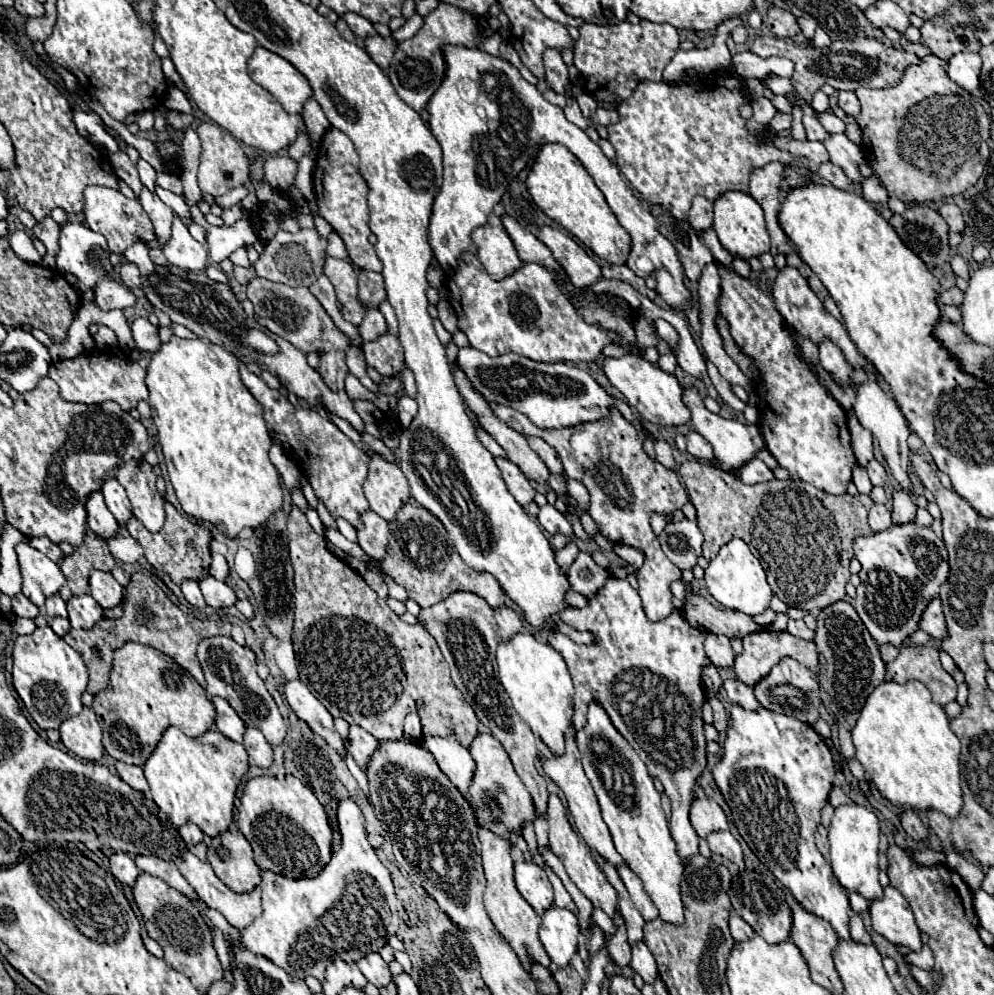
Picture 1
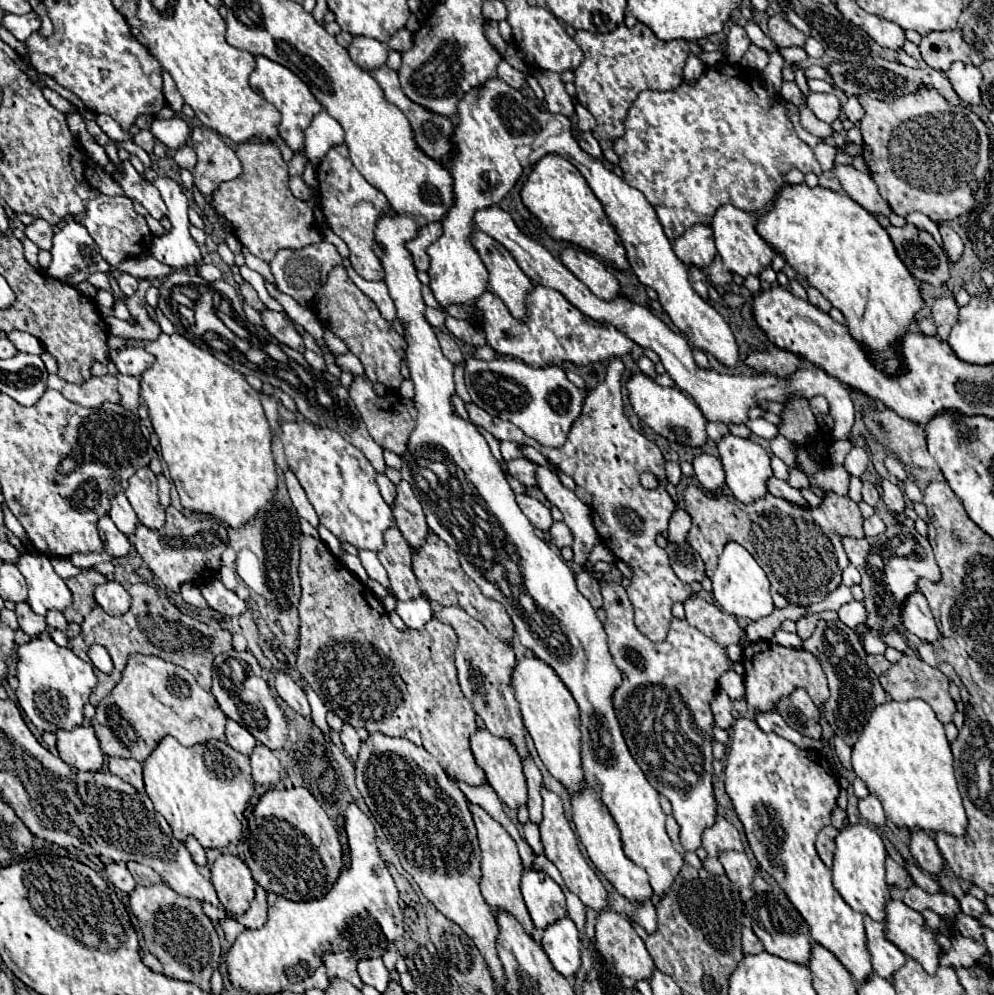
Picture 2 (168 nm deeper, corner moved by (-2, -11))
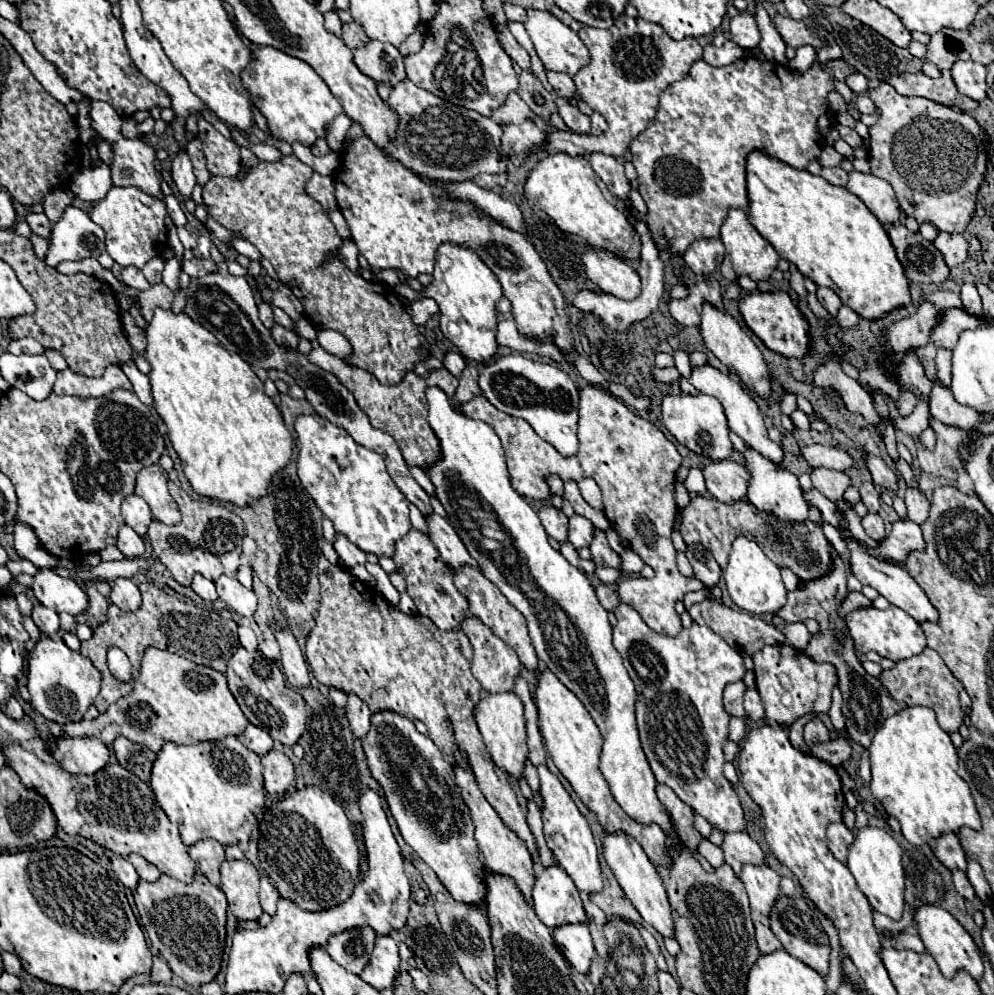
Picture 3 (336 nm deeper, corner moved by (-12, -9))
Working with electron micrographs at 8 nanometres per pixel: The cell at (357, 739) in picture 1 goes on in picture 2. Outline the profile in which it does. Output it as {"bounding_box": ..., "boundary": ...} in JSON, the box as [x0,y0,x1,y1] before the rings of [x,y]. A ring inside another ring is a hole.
{"bounding_box":[340,724,368,762],"boundary":[[[344,724],[344,726],[342,726],[342,730],[340,730],[340,740],[342,740],[344,750],[346,750],[346,754],[348,754],[348,758],[350,758],[352,762],[356,762],[360,744],[362,744],[366,738],[368,738],[368,732],[362,730],[362,728],[356,730],[356,728],[352,728],[350,724]]]}

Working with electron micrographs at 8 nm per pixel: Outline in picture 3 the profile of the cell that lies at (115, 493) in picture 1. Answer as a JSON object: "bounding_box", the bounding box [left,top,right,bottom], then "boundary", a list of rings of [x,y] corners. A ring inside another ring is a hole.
{"bounding_box":[122,494,152,538],"boundary":[[[132,494],[122,502],[122,516],[124,516],[124,522],[130,528],[134,528],[136,534],[140,534],[142,538],[146,536],[146,530],[148,530],[148,526],[152,522],[152,512],[150,512],[148,504],[140,496]]]}

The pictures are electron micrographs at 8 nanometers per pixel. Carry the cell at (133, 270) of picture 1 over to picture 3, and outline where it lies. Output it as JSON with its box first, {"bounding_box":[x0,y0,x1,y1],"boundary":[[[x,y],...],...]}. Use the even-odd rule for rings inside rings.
{"bounding_box":[122,266,150,290],"boundary":[[[136,266],[122,268],[122,282],[128,284],[130,288],[136,288],[136,290],[146,290],[146,288],[150,288],[150,284],[148,284],[148,280],[144,278],[142,270],[136,268]]]}

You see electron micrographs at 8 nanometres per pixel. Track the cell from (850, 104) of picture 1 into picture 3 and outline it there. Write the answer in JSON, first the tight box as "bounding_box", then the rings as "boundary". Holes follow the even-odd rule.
{"bounding_box":[854,92,876,114],"boundary":[[[864,92],[864,94],[856,96],[854,104],[856,104],[856,108],[858,108],[862,114],[876,114],[876,106],[874,106],[874,102],[870,100],[868,92]]]}

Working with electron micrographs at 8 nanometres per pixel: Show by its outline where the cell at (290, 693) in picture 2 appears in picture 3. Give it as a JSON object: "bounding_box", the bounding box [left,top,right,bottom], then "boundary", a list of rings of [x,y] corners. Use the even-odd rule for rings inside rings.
{"bounding_box":[274,626,310,686],"boundary":[[[274,626],[274,636],[278,640],[280,646],[280,654],[282,654],[282,666],[284,666],[284,674],[286,680],[296,686],[308,686],[310,684],[310,674],[308,674],[308,664],[304,660],[304,654],[294,638],[294,634],[290,632],[290,628],[284,626]]]}

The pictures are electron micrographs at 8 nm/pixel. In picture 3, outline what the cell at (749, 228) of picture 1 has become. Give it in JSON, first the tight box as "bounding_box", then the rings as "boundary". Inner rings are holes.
{"bounding_box":[720,210,778,282],"boundary":[[[728,210],[728,218],[722,224],[720,238],[738,276],[746,274],[756,282],[770,280],[770,274],[776,270],[778,264],[778,254],[772,244],[764,240],[750,224],[744,210]]]}

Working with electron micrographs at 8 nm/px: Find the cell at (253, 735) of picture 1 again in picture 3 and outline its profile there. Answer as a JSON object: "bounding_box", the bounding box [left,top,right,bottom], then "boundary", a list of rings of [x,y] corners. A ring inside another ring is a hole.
{"bounding_box":[262,750,294,796],"boundary":[[[270,750],[262,756],[264,788],[268,794],[284,796],[294,782],[294,768],[290,758],[282,750]]]}

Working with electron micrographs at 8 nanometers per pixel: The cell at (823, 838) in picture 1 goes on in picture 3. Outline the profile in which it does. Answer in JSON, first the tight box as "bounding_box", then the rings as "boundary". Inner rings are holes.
{"bounding_box":[828,822,854,862],"boundary":[[[836,822],[828,826],[828,848],[840,862],[846,862],[848,846],[852,844],[852,840],[854,834],[844,826],[844,822]]]}

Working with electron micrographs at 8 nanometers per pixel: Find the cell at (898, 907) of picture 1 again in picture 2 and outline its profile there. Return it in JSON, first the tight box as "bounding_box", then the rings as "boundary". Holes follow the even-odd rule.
{"bounding_box":[886,900,940,974],"boundary":[[[888,900],[888,904],[886,904],[886,938],[894,946],[898,946],[902,954],[906,954],[908,958],[914,958],[928,974],[936,972],[940,948],[934,942],[934,932],[924,924],[924,918],[920,916],[920,912],[912,910],[902,900]]]}

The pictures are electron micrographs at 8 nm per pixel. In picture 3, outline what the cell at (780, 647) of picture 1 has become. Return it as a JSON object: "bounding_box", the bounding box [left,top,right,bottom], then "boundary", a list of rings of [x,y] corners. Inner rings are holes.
{"bounding_box":[752,646,838,726],"boundary":[[[764,646],[752,656],[758,694],[762,698],[766,720],[782,726],[792,726],[806,712],[828,712],[832,704],[832,688],[838,682],[836,668],[832,664],[816,664],[804,654],[788,646]]]}

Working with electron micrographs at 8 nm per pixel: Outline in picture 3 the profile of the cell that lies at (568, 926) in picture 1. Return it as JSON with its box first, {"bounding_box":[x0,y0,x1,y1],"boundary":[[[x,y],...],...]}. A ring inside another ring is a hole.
{"bounding_box":[554,924,594,974],"boundary":[[[566,924],[554,930],[554,940],[566,960],[582,974],[588,972],[594,958],[594,942],[588,924]]]}

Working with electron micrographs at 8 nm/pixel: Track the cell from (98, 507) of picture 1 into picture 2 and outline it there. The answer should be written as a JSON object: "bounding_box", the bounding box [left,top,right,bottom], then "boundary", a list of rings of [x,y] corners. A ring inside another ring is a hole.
{"bounding_box":[98,514,130,558],"boundary":[[[104,514],[104,516],[98,520],[98,532],[100,532],[100,538],[102,538],[102,542],[104,542],[104,552],[108,552],[108,554],[114,556],[114,558],[128,554],[130,542],[128,542],[128,538],[114,526],[114,522],[110,520],[108,514]]]}

